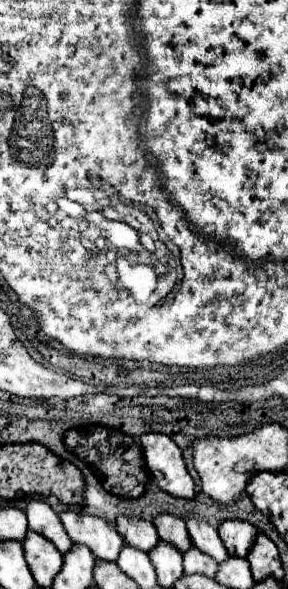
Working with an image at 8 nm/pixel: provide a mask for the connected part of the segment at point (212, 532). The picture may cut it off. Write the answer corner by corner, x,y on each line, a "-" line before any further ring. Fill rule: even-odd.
195,515
187,517
185,523
187,523
187,531
189,531
191,539
193,539
193,545
197,549
203,549
203,553
211,555
217,563
221,563
221,561
225,561
229,557
229,553
227,553
223,541
219,539
219,533
217,533
215,527
211,527
207,521
203,521
203,519
195,517

